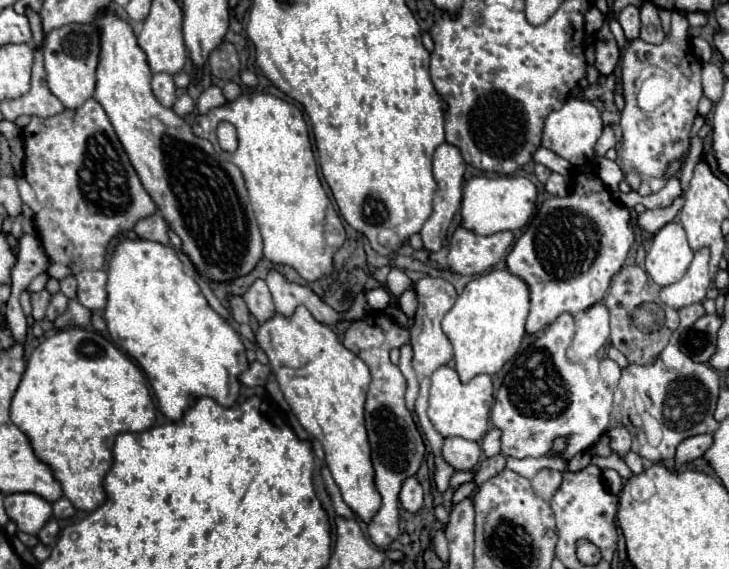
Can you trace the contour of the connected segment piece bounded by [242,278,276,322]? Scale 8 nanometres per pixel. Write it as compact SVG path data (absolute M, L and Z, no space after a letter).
M256 280L246 292L244 292L244 302L248 306L248 310L256 316L258 322L264 322L266 318L270 318L276 310L274 310L274 304L272 304L272 296L270 296L270 290L266 286L264 280Z

